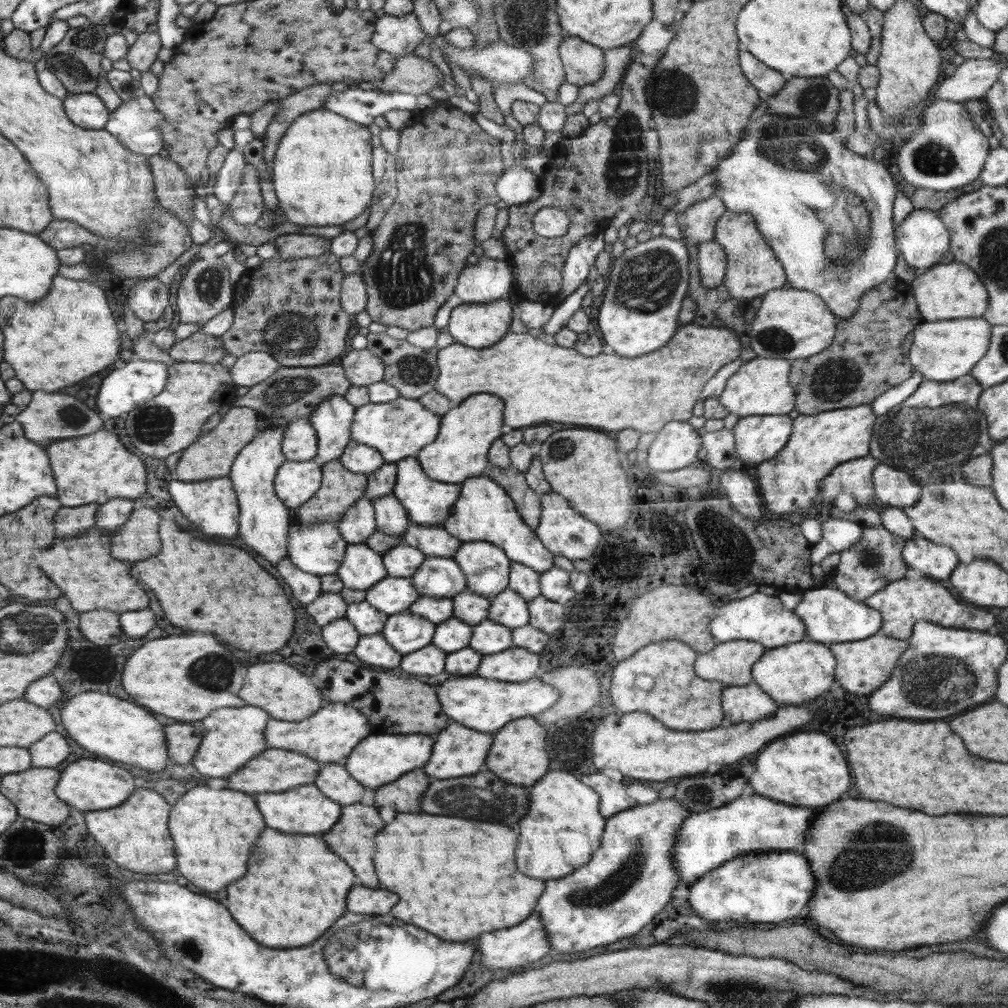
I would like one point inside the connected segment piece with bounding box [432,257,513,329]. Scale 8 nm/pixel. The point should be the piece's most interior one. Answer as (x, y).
(487, 280)

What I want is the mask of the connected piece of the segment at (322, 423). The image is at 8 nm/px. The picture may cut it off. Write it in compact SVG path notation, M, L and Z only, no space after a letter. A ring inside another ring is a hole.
M334 395L313 409L309 422L319 438L319 450L313 459L319 464L338 459L351 439L352 418L356 407L343 396Z

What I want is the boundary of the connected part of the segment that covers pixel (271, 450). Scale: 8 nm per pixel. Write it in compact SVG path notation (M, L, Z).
M284 425L262 426L253 438L254 442L250 441L250 446L238 455L238 462L233 462L234 474L228 473L228 477L233 481L234 491L237 492L240 538L272 564L288 557L288 506L276 496L274 489L276 473L287 461L281 451L284 435Z

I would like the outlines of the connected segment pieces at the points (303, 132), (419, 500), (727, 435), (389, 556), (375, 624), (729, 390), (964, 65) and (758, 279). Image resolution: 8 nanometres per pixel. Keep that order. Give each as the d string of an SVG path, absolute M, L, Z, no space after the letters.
M320 108L309 111L297 117L280 139L277 149L273 167L273 187L275 190L275 195L277 196L279 208L285 214L288 221L302 227L334 226L334 224L344 224L344 222L350 222L352 218L360 216L360 214L366 210L368 202L372 200L372 192L374 192L374 180L372 180L373 168L370 168L370 160L373 160L373 152L372 144L370 144L370 132L368 132L368 128L364 128L361 124L352 122L348 118L344 118L341 114L336 114L331 110Z
M408 457L398 461L397 466L397 485L394 486L394 495L406 509L411 523L426 526L438 526L442 520L446 520L453 510L452 504L460 497L460 484L444 484L430 480L416 458Z
M724 427L716 432L707 432L703 436L706 457L704 462L710 464L715 472L732 469L739 456L736 452L732 429Z
M402 543L387 550L383 557L389 576L406 578L411 577L418 570L427 555L417 547Z
M364 599L349 604L345 617L352 622L361 635L371 635L381 632L388 615Z
M756 357L745 362L726 382L718 400L729 413L740 417L789 415L796 410L796 392L790 384L790 362L785 359Z
M966 58L957 62L954 75L945 77L944 82L931 89L923 98L936 94L935 100L960 102L983 98L988 89L998 80L1005 64L998 59Z
M724 211L716 223L714 236L723 246L728 258L728 269L723 284L728 288L729 298L739 298L749 303L757 296L778 290L786 284L784 266L773 247L762 236L753 214Z

